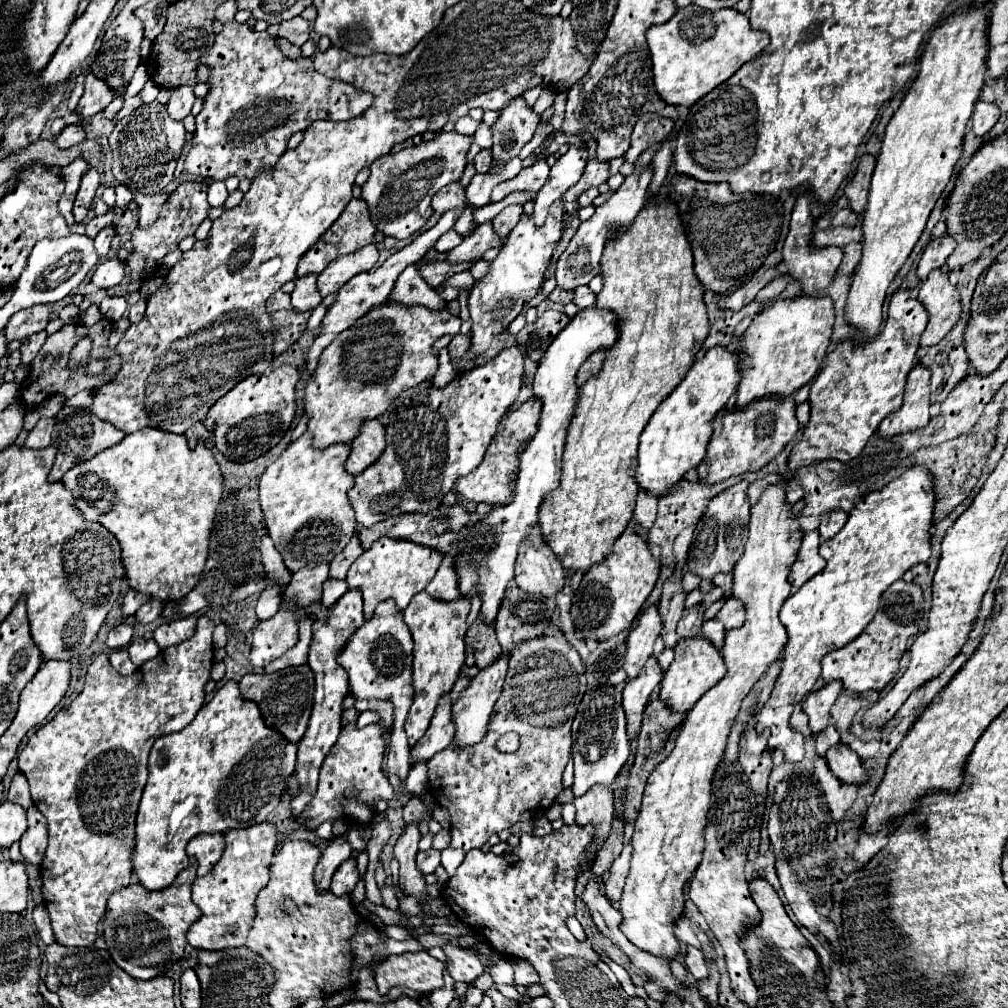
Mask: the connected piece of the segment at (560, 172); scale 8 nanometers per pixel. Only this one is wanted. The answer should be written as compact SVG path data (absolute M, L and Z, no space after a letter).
M582 141L580 145L570 145L570 149L558 157L554 167L550 169L550 177L544 187L538 191L534 201L534 223L542 225L548 215L548 207L564 195L572 185L576 185L582 177L582 171L588 161L588 143Z

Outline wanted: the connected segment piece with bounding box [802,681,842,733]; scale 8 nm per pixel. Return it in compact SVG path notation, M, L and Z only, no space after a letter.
M830 681L806 697L806 701L802 703L802 709L810 717L812 733L820 733L830 725L830 707L836 701L840 691L842 691L842 683Z

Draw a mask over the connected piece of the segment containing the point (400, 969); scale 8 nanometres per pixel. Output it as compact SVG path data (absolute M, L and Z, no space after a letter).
M428 951L388 955L376 969L376 983L378 983L380 995L386 995L392 987L408 987L408 989L414 989L414 991L430 993L430 991L444 985L444 961L438 961Z

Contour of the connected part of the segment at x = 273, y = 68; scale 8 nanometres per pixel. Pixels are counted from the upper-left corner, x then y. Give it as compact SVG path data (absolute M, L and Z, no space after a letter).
M226 21L222 25L222 31L216 35L216 41L212 49L198 59L198 65L210 67L208 75L208 93L204 97L202 111L196 115L196 133L194 143L186 155L184 161L184 173L198 175L200 179L212 179L212 181L224 181L230 175L236 175L238 179L254 179L262 169L272 167L280 155L286 151L288 139L298 133L306 131L310 123L316 119L332 119L332 121L348 121L352 117L362 115L364 109L372 105L372 95L358 91L356 87L328 79L314 71L312 59L288 59L280 47L276 37L254 31L252 23L238 23L238 21Z

